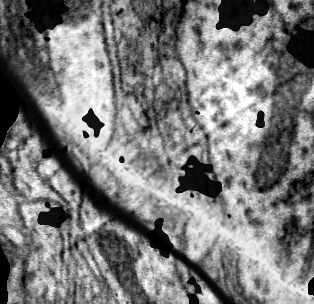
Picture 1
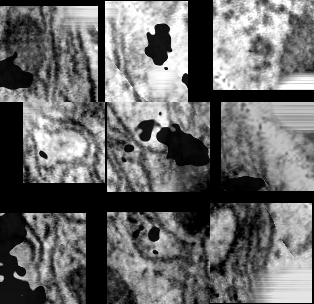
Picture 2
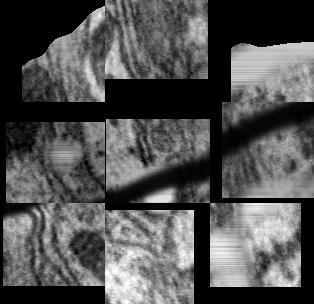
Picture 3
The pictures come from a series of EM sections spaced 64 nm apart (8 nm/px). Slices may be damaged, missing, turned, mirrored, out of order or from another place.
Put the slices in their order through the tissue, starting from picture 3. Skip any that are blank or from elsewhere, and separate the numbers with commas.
3, 2, 1

